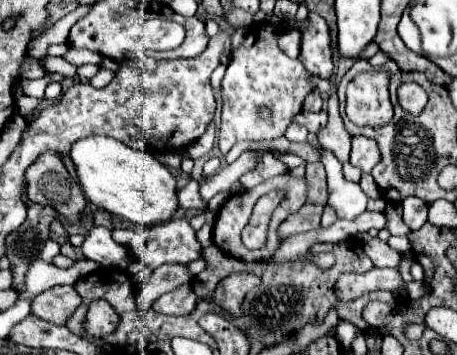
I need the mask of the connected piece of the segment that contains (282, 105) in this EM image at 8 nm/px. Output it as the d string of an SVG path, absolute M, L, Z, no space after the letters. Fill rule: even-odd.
M263 21L253 25L253 29L245 35L243 43L239 45L239 49L235 49L231 53L231 61L227 67L227 73L221 81L221 89L223 89L223 111L221 111L221 125L219 125L219 151L221 155L227 155L229 149L237 143L237 141L271 141L277 139L285 133L285 129L291 125L293 117L301 111L301 105L305 101L305 97L313 91L313 85L309 81L309 72L299 59L289 59L281 53L277 41L283 33L283 23L281 21ZM267 107L271 111L269 119L263 119L259 115L259 109Z

